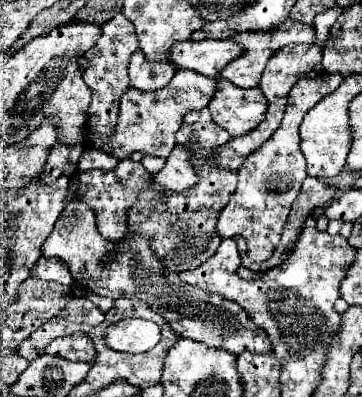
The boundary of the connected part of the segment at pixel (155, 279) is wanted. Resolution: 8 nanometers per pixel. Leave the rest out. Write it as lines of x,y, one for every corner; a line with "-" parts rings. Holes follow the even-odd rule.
78,199
68,203
62,211
62,217
56,221
54,231
42,245
42,255
66,261
74,281
96,295
104,295
110,299
128,297
148,303
156,313
160,313
168,321
168,325
178,335
186,339
202,341
210,347
226,349
234,355
240,355
244,351
264,355
272,351
268,335
250,321
248,313
242,307
238,307
234,301
224,301
220,295
208,295
206,291
190,285
184,287
178,273
160,267
158,257
150,253
150,241
142,235
126,237
116,243
106,241
96,229
94,211
-
108,253
118,253
116,261
108,269
102,269
100,261

